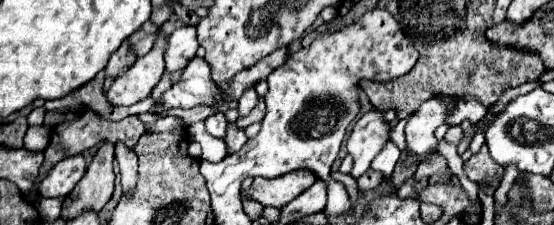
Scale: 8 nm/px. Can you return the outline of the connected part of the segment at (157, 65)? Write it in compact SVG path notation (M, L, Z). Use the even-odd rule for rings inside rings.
M158 30L152 50L146 56L140 56L128 72L118 76L110 90L106 92L108 100L114 106L130 106L138 100L150 96L152 88L164 74L164 52L168 46L168 34Z

